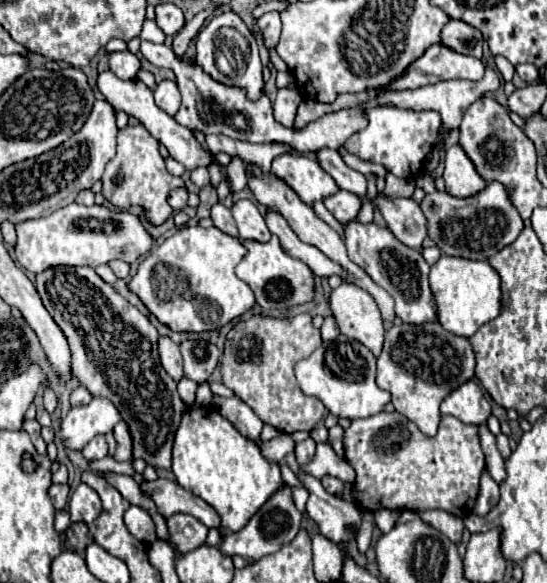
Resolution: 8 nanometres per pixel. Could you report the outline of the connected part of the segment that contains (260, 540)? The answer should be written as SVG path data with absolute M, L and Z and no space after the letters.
M283 487L279 489L253 517L251 521L241 529L241 531L227 531L223 535L223 541L219 545L221 553L227 555L227 557L245 557L245 559L251 559L251 561L257 561L265 555L271 555L275 551L279 551L279 547L291 543L291 539L299 533L301 529L301 521L303 521L303 515L297 511L293 499L291 499L291 491L289 487Z

